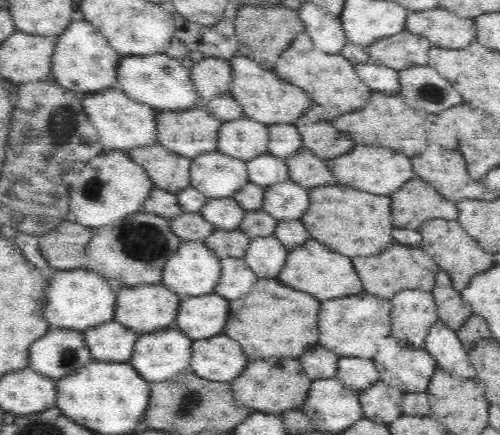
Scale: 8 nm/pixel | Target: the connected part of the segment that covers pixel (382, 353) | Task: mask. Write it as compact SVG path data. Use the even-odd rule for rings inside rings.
M391 335L383 337L377 344L378 351L372 358L376 370L380 373L379 382L388 381L403 393L427 392L428 384L438 369L437 361L423 347L413 348L402 343Z

